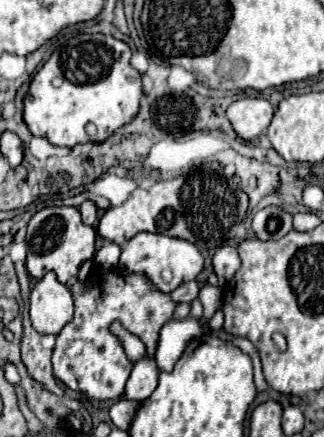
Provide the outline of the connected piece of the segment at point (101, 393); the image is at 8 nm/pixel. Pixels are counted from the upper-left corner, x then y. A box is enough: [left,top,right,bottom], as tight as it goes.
[52,269,176,401]

